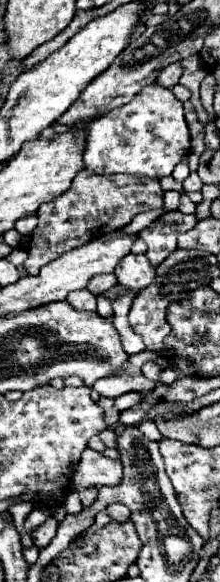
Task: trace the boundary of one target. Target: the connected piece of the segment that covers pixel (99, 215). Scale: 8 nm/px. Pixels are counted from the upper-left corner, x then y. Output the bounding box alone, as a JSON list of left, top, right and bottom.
[26,171,162,275]

